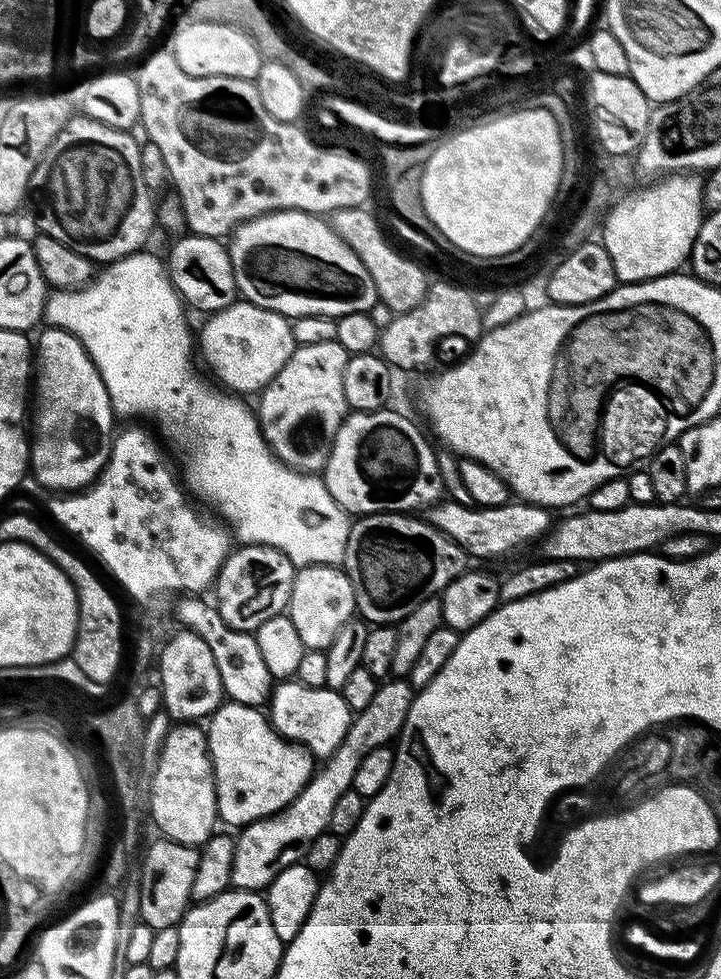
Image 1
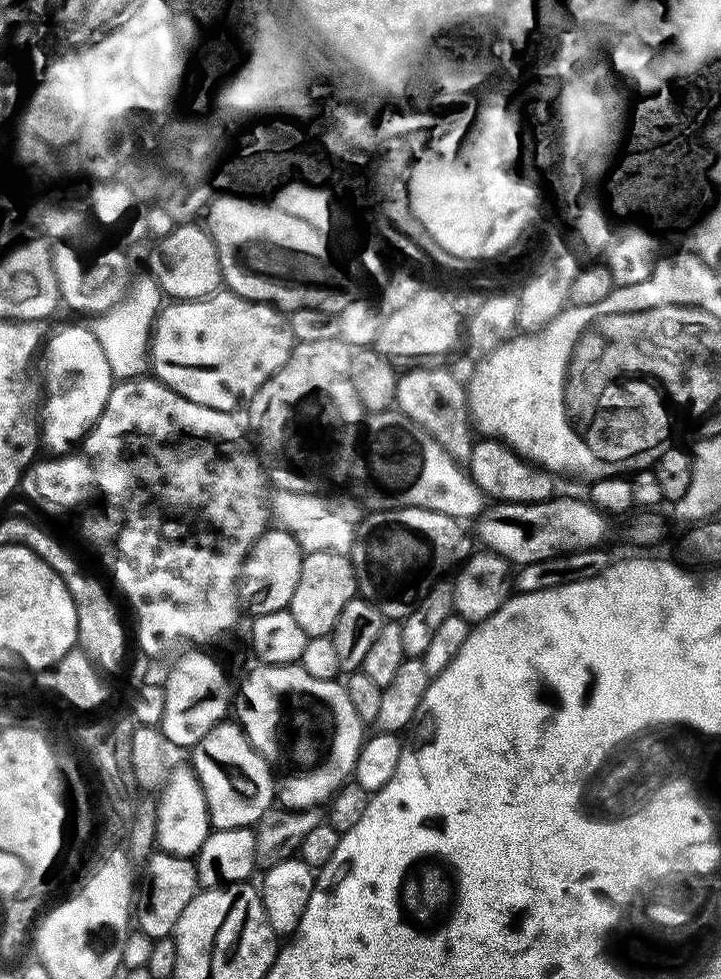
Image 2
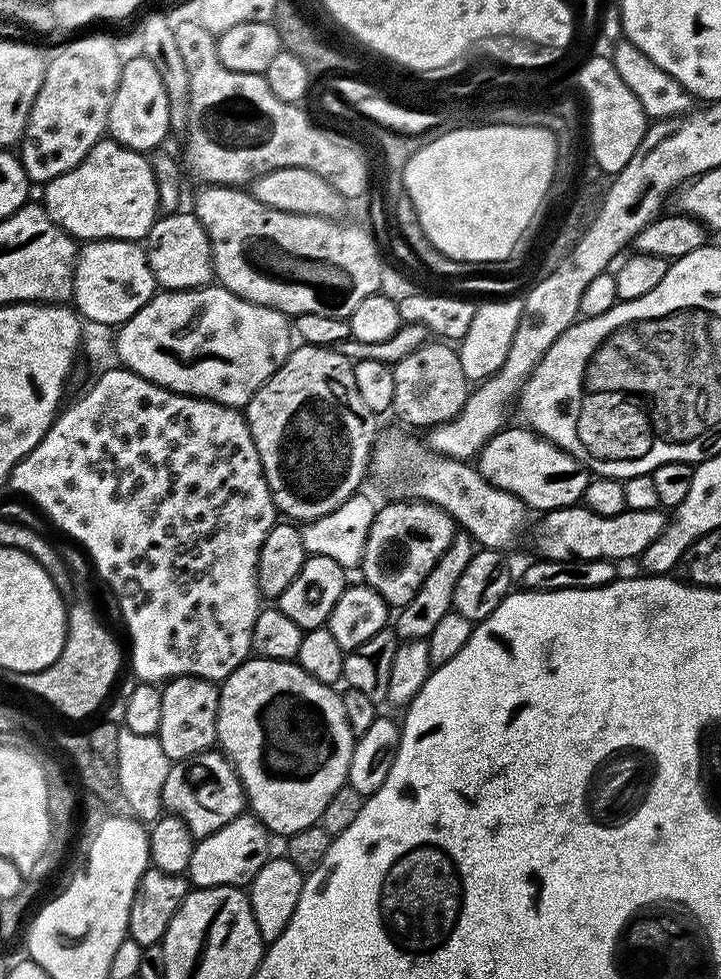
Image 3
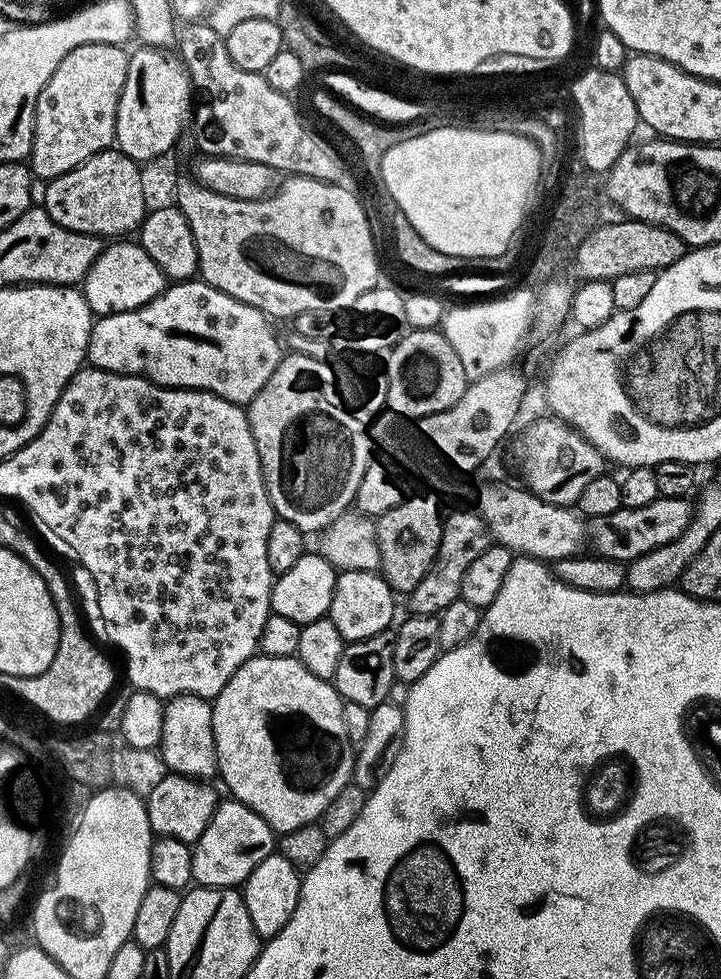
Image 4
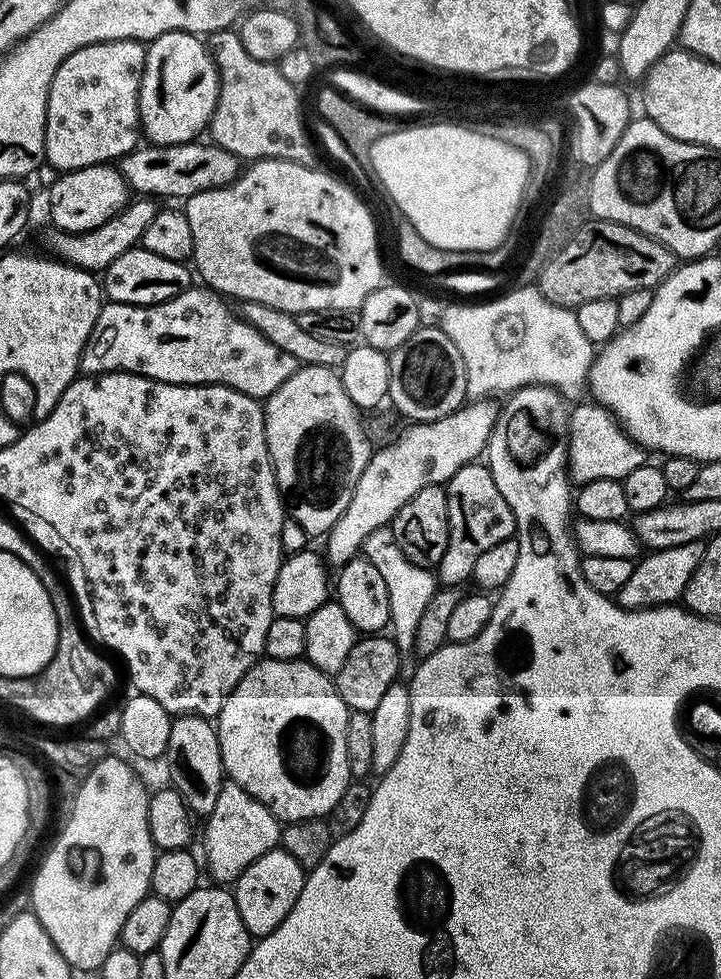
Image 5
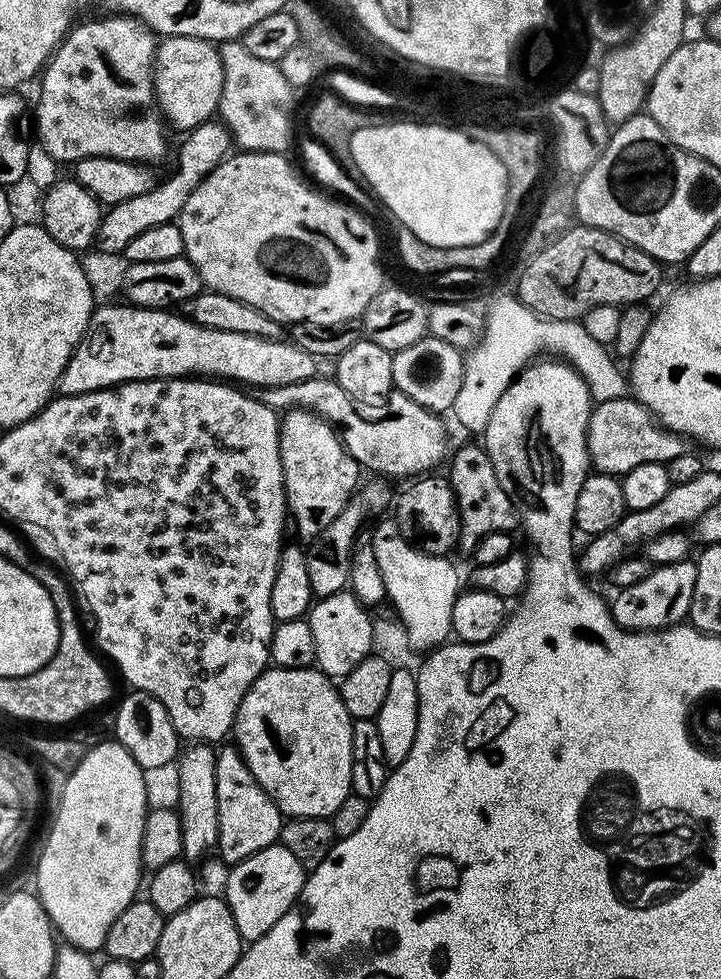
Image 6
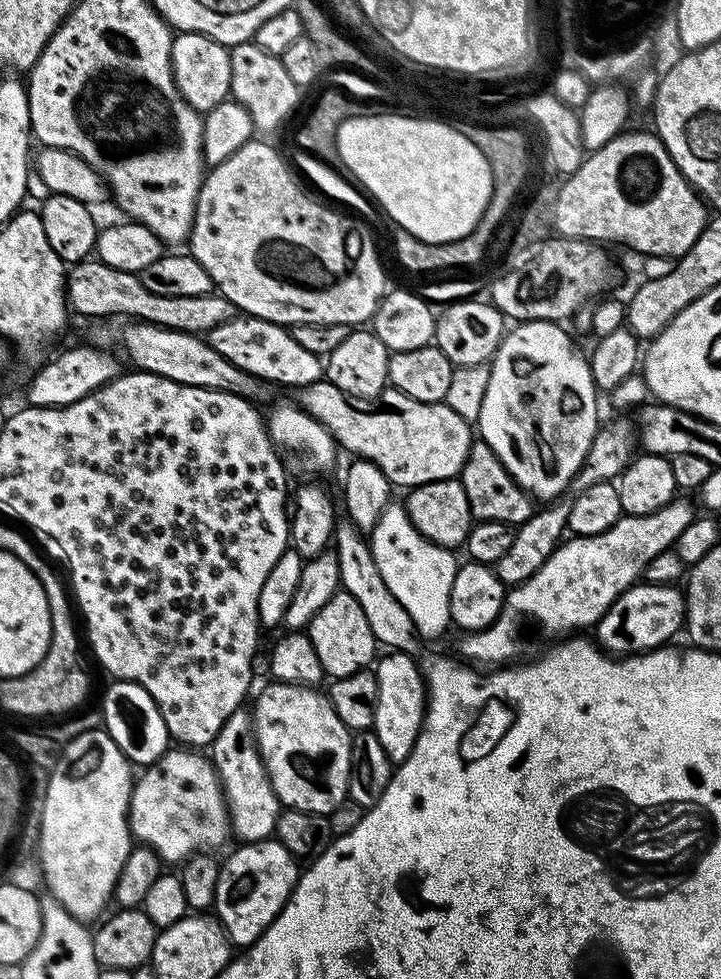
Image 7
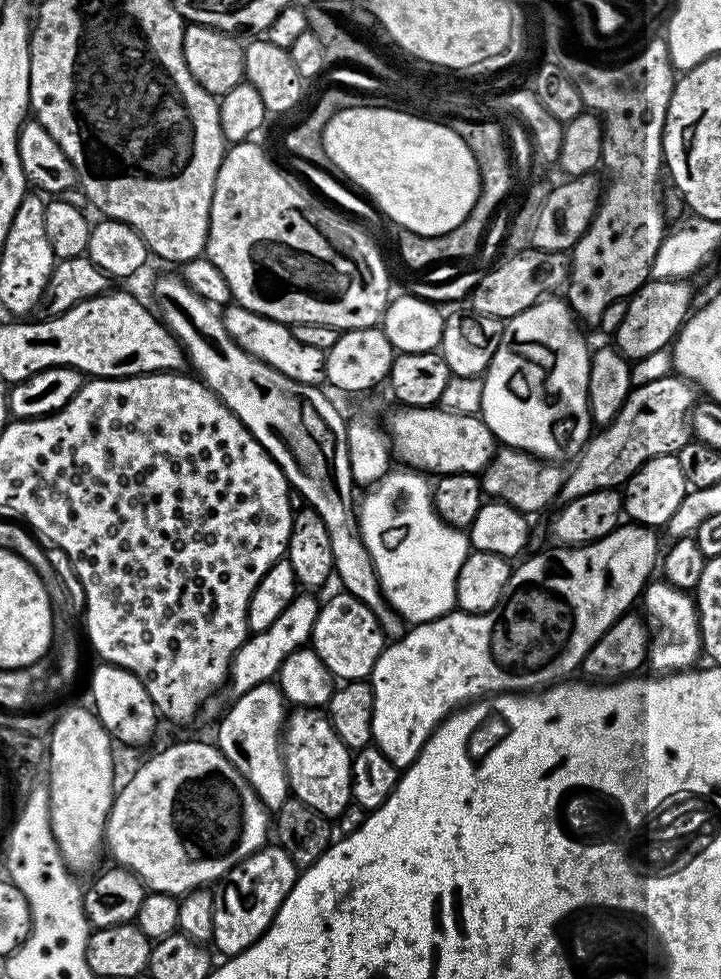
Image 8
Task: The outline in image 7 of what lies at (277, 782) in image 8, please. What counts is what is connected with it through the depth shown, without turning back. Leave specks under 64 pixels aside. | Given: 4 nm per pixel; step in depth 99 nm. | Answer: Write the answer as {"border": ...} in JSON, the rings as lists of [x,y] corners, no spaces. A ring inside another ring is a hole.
{"border":[[[247,711],[235,712],[222,730],[212,739],[210,759],[220,775],[220,784],[224,787],[224,796],[228,802],[228,813],[237,841],[255,842],[269,839],[275,833],[276,823],[282,811],[279,798],[274,794],[268,772],[260,761],[254,739],[254,720]]]}

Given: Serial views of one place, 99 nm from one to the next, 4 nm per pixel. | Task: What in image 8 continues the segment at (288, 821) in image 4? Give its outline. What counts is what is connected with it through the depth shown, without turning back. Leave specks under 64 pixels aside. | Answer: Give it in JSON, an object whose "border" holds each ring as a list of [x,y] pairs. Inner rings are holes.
{"border":[[[296,708],[289,711],[282,728],[282,751],[291,795],[306,802],[315,812],[329,818],[339,818],[353,803],[353,753],[338,738],[332,722],[323,711],[315,708]]]}

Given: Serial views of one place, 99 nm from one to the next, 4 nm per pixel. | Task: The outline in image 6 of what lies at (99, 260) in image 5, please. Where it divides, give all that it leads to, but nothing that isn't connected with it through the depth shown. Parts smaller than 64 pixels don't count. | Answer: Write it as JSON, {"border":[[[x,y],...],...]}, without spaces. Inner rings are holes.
{"border":[[[216,118],[202,122],[185,136],[188,137],[180,144],[184,151],[180,156],[180,166],[169,180],[164,180],[161,184],[159,181],[146,194],[138,194],[138,198],[126,198],[126,202],[113,204],[103,213],[94,241],[95,247],[101,253],[123,253],[130,241],[142,234],[142,230],[173,223],[179,217],[182,206],[186,206],[186,198],[190,198],[198,185],[226,159],[234,144],[227,126]]]}

